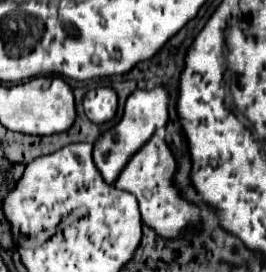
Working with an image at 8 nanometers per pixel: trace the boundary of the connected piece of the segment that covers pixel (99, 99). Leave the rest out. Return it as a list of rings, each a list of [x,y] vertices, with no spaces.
[[[102,87],[102,89],[92,89],[84,97],[84,113],[92,123],[106,123],[116,115],[118,107],[118,97],[114,89]]]

